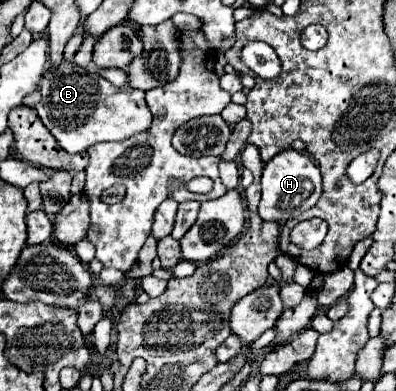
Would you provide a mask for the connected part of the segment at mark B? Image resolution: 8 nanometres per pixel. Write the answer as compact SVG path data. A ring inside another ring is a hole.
M63 61L59 69L45 71L39 91L43 99L35 111L67 153L83 153L99 141L129 139L135 133L147 131L153 121L145 103L145 91L129 85L113 87L99 73L87 73L87 69L69 61Z

